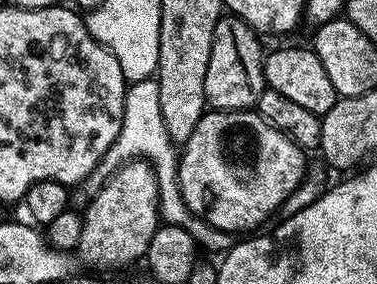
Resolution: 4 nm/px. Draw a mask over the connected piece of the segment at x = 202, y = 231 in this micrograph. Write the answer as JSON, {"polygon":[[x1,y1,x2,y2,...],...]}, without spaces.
{"polygon":[[156,78,137,79,128,84,125,93,125,108,121,118,119,137,109,145,109,152,101,161,100,170,112,173,123,163,134,159,143,159,155,169,155,177,159,181,159,219,162,224,171,227,182,227,191,233,198,248,224,253,230,251,239,241,238,232,215,229,205,219,193,215,181,196,179,181,177,180,177,161,179,147,171,141,167,133,167,125,163,125,163,109,159,109,159,85]]}

